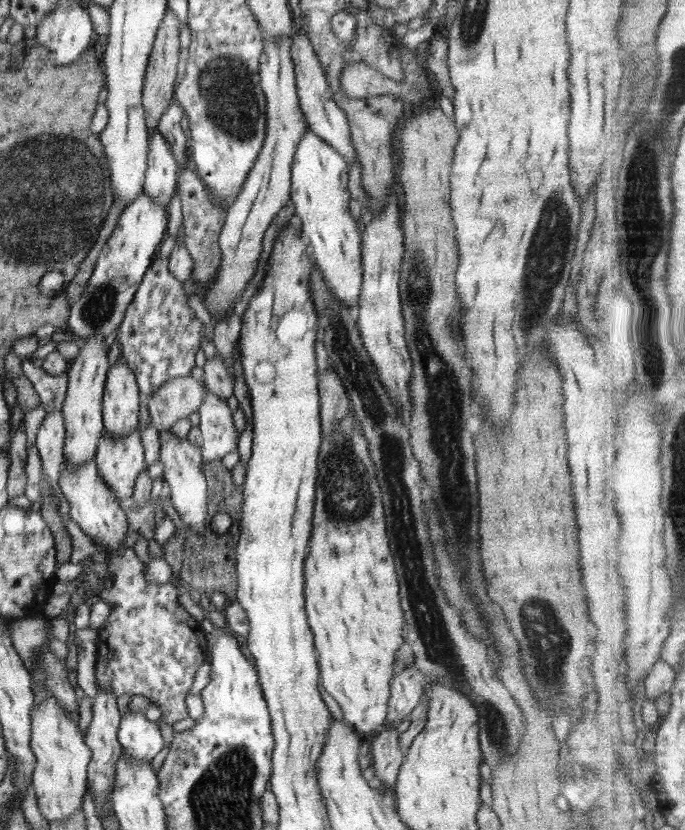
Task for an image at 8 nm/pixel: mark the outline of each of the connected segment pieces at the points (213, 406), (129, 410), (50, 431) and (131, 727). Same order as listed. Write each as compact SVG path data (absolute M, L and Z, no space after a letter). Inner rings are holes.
M206 386L202 404L199 404L200 432L204 437L201 457L204 462L220 462L226 454L234 452L239 442L238 432L233 424L233 412L217 394L210 392Z
M122 357L109 367L104 385L103 429L110 440L128 436L138 429L138 409L142 400L137 380L126 358Z
M60 411L46 413L38 435L36 436L36 448L38 449L41 466L47 474L50 487L58 499L60 499L59 513L63 518L70 518L70 507L64 494L60 492L59 477L64 456L65 426L63 414Z
M122 704L122 715L117 732L119 743L128 751L131 761L152 761L162 750L164 738L158 721L150 721L140 712L132 712Z

